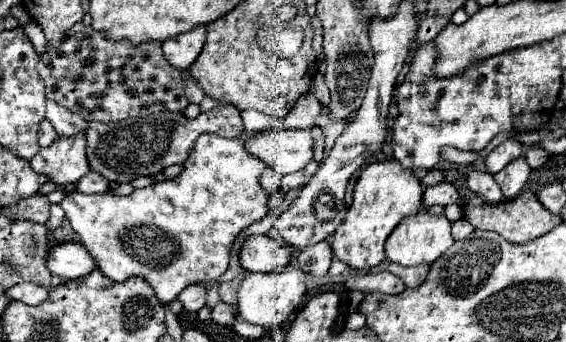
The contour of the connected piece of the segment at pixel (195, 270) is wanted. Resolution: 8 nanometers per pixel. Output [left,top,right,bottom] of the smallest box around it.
[61,130,269,304]

